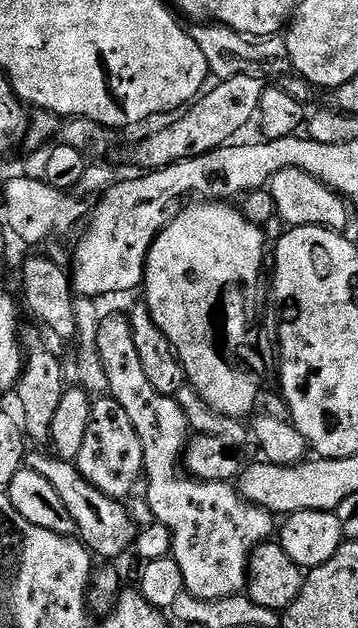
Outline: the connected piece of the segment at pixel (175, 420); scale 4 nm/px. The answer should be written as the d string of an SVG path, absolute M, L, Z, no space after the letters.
M106 313L101 316L97 346L105 376L108 377L109 398L116 400L124 408L124 413L128 413L133 427L136 428L136 437L140 437L140 445L144 449L146 503L154 514L153 522L164 525L168 533L172 533L170 555L176 565L180 565L180 577L184 577L185 592L204 601L220 601L222 598L243 594L246 590L246 575L250 572L250 554L262 543L269 543L275 538L276 516L271 511L248 502L234 483L203 483L201 479L191 477L180 466L192 435L184 417L184 409L180 409L175 396L156 393L156 389L152 389L148 382L148 377L144 377L144 365L140 365L136 345L132 345L132 327L125 314Z

